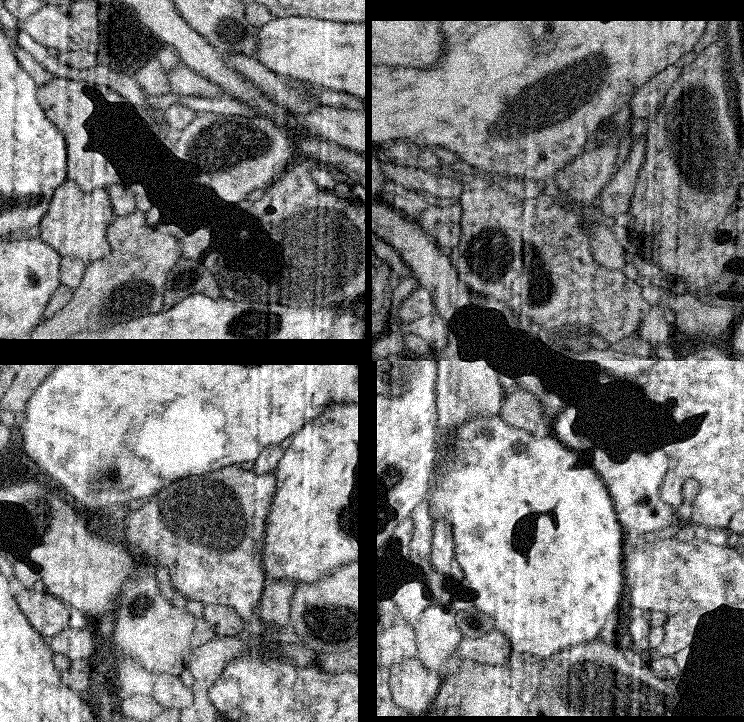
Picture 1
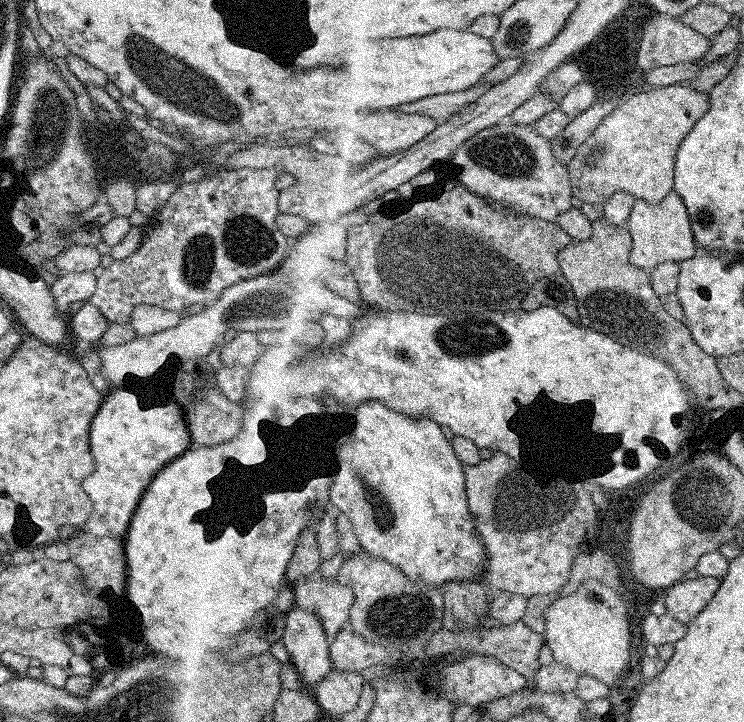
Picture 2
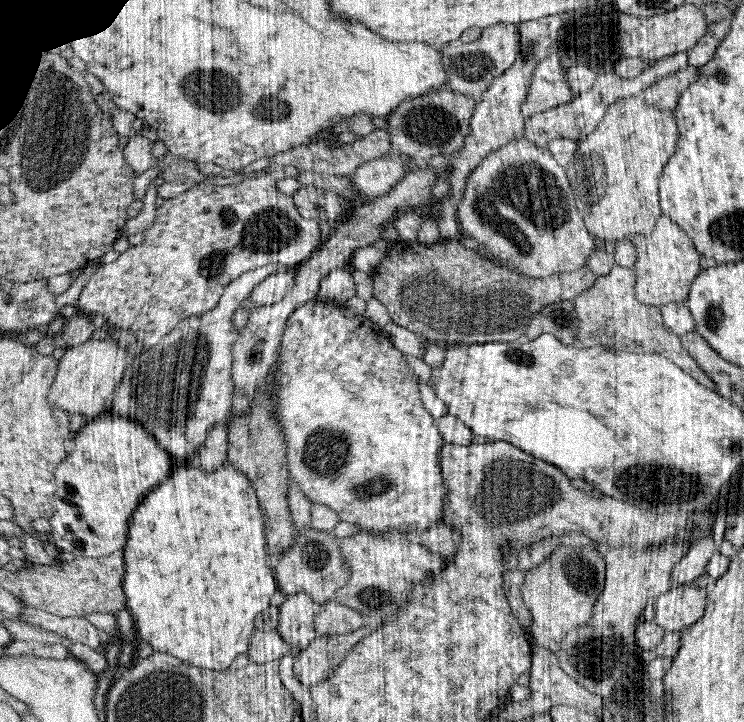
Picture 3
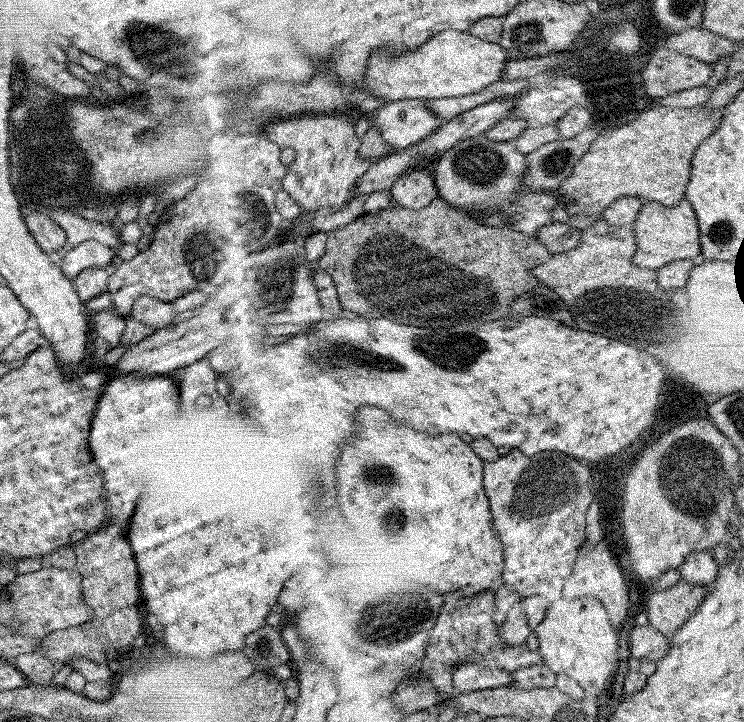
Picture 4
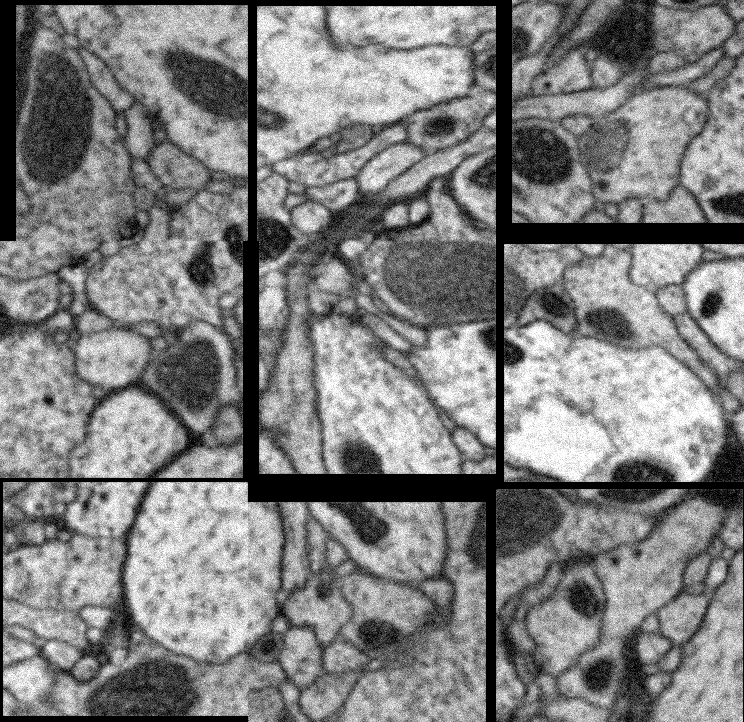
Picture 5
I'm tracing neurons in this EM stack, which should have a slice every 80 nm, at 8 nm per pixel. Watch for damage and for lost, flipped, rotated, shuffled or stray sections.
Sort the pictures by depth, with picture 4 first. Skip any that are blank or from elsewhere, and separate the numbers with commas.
4, 2, 1, 5, 3

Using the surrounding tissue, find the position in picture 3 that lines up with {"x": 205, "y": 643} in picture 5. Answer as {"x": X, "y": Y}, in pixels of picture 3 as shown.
{"x": 201, "y": 646}

